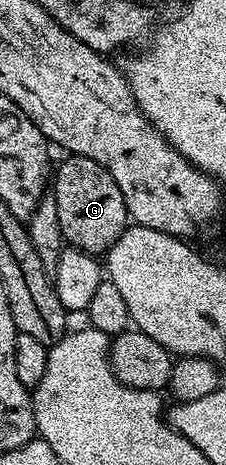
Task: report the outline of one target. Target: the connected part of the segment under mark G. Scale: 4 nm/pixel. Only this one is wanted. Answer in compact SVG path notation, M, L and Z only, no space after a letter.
M68 155L66 159L53 172L53 195L57 202L57 218L61 218L61 234L70 247L98 257L106 254L129 227L125 198L117 182L113 182L111 175L93 162L93 158Z

